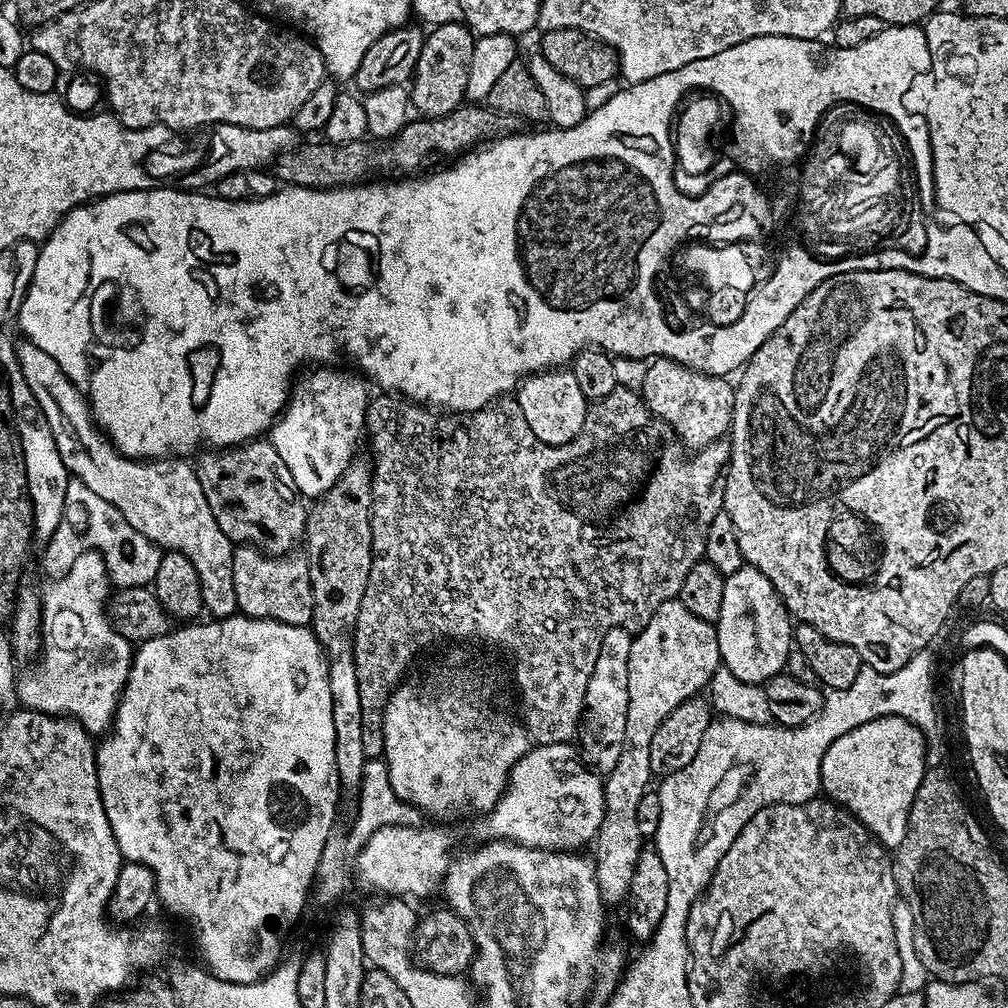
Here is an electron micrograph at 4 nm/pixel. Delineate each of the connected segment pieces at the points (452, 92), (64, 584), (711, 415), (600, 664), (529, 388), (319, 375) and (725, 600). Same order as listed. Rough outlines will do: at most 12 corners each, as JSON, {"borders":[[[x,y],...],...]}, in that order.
{"borders":[[[463,22],[425,35],[410,81],[421,117],[465,103],[476,36]],[[84,551],[40,593],[29,711],[112,725],[133,645],[108,618],[105,560]],[[656,358],[638,384],[688,450],[725,439],[736,397],[723,376]],[[612,628],[598,646],[584,707],[596,723],[591,763],[618,762],[630,702],[633,633]],[[570,370],[524,377],[514,399],[550,446],[582,430],[590,401]],[[316,366],[270,429],[296,491],[326,494],[365,431],[369,385]],[[745,565],[725,577],[723,667],[762,686],[792,654],[776,588]]]}

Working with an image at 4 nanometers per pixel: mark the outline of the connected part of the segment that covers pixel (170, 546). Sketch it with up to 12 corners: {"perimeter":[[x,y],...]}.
{"perimeter":[[46,350],[22,378],[69,477],[190,558],[209,617],[237,615],[234,545],[195,467],[122,456]]}

